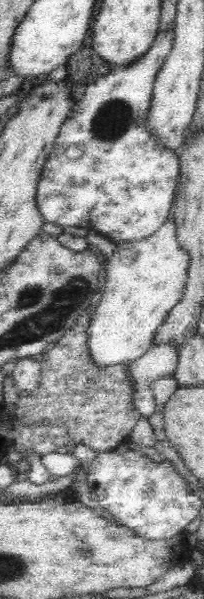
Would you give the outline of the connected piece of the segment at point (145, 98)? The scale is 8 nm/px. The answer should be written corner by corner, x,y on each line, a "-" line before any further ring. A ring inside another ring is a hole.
175,25
161,30
148,54
137,65
127,71
117,71
100,77
95,83
86,87
82,98
76,102
77,114
64,122
53,149
44,165
36,195
39,211
45,221
55,223
63,228
67,226
94,229
115,242
133,241
151,235
153,231
170,217
172,201
179,177
177,156
164,151
145,132
145,113
151,101
151,89
165,58
175,47
-
70,146
83,147
83,155
76,160
67,158
64,152

